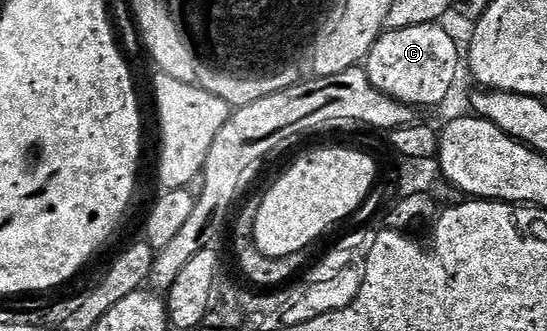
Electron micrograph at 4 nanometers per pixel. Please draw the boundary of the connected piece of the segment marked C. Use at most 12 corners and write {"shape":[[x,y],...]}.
{"shape":[[426,22],[387,30],[369,80],[422,108],[451,94],[461,46]]}

